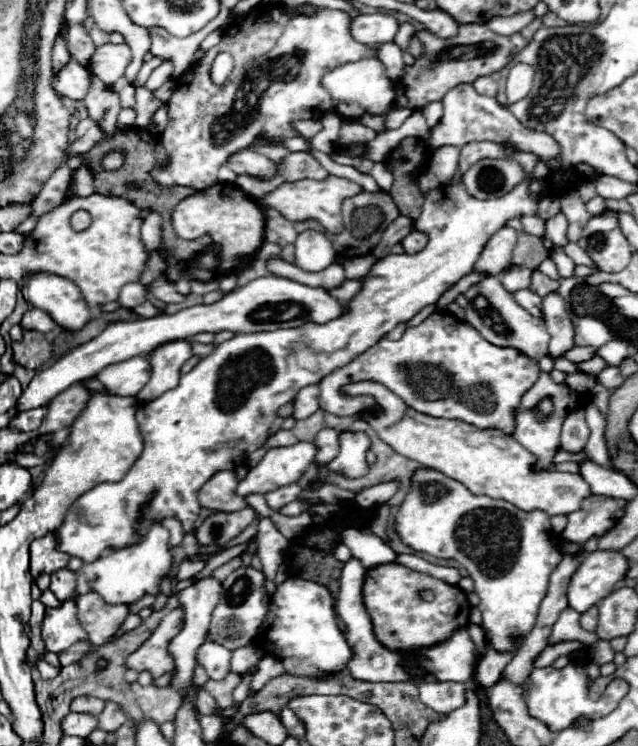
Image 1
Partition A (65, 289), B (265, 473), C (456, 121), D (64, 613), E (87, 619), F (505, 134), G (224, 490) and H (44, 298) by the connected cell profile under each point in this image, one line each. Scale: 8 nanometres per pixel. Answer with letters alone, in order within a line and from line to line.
A H
B
C F
D
E
G

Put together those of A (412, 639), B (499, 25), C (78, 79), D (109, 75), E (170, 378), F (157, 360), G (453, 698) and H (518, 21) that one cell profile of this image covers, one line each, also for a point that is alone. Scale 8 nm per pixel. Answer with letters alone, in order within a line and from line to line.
A
B H
C
D
E F
G

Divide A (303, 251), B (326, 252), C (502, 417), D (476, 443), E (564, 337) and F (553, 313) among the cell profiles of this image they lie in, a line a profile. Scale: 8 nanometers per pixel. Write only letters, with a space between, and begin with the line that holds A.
A B
C
D
E F

